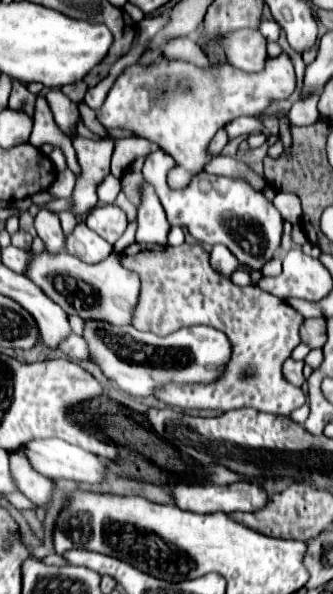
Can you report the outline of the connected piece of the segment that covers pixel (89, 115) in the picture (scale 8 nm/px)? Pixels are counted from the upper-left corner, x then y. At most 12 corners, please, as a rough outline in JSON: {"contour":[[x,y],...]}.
{"contour":[[80,103],[80,117],[96,135],[106,137],[106,129],[98,123],[96,113]]}

